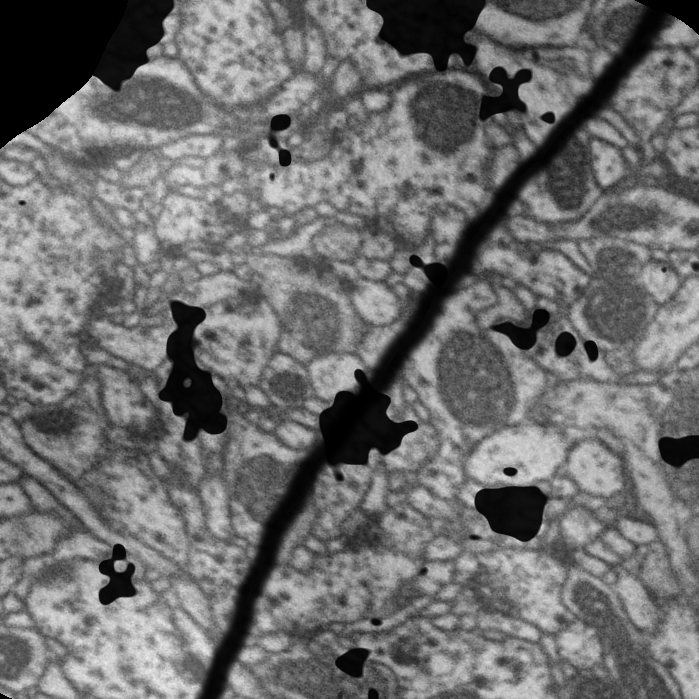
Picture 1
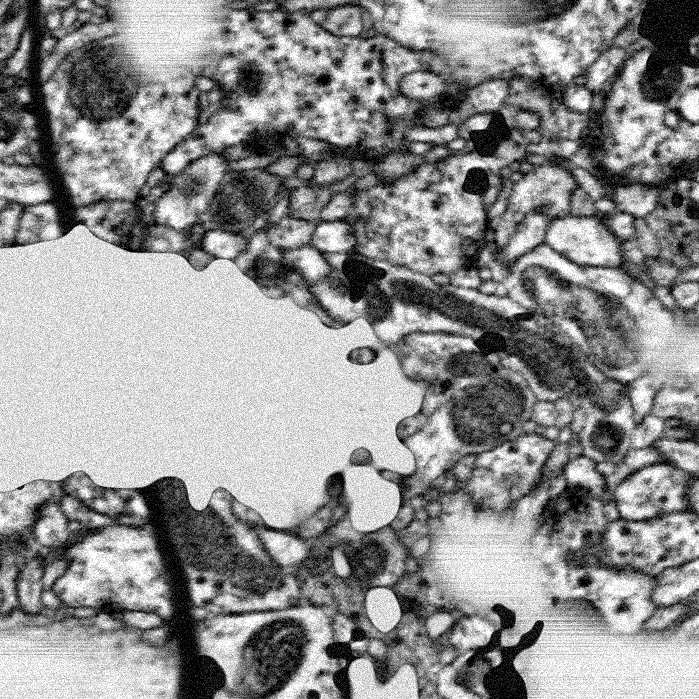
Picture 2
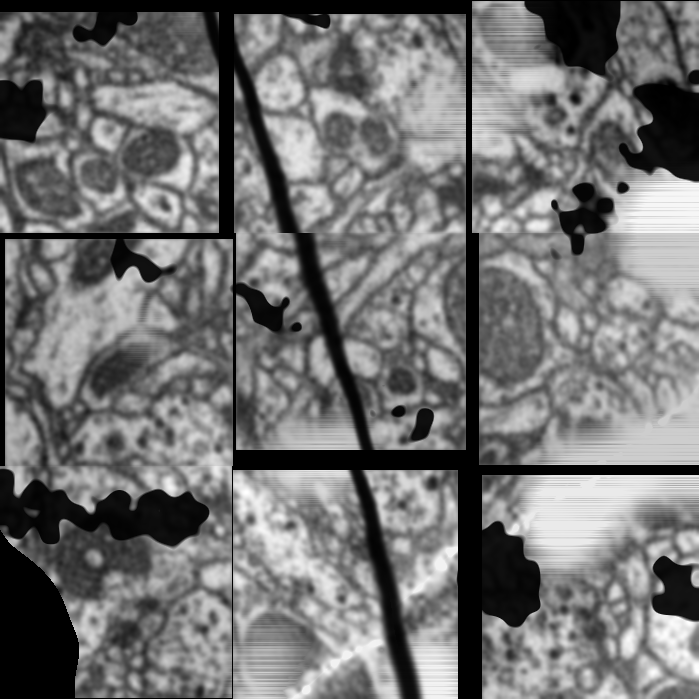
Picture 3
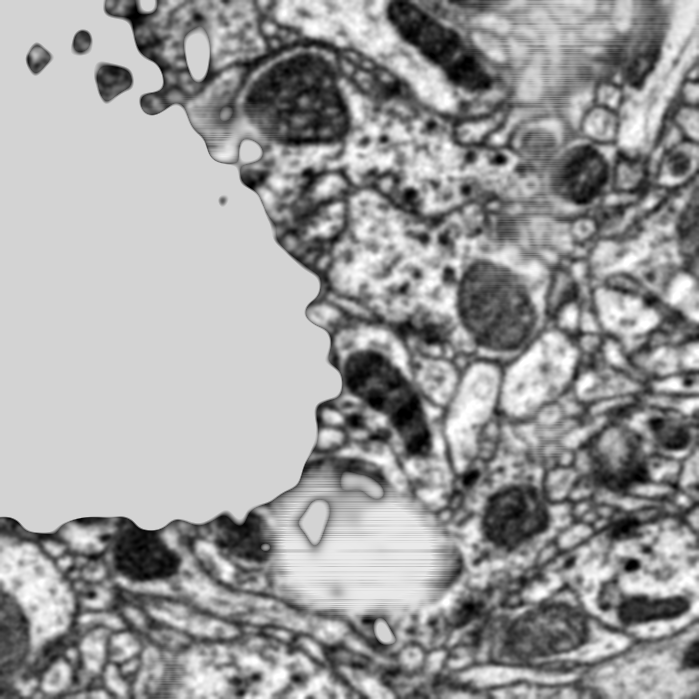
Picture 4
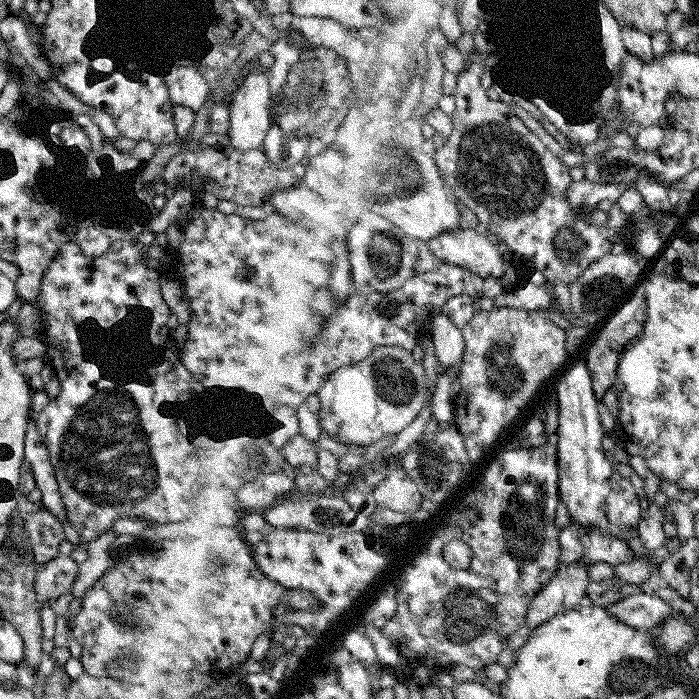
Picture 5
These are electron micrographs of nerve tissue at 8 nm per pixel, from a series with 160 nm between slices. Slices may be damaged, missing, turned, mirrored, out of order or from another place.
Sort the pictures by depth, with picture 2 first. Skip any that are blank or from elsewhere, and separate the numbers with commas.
2, 5, 4, 1, 3

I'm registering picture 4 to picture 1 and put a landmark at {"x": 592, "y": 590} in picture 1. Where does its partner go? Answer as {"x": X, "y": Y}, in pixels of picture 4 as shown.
{"x": 690, "y": 439}

